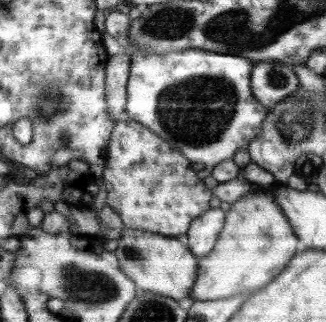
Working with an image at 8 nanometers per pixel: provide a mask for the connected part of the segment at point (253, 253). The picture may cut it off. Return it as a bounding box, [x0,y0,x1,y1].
[188,189,298,303]

